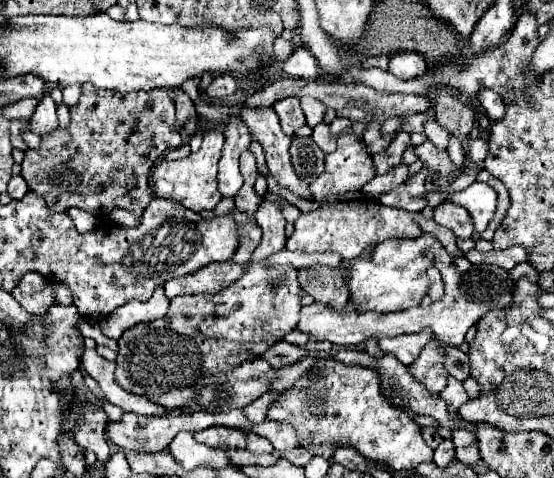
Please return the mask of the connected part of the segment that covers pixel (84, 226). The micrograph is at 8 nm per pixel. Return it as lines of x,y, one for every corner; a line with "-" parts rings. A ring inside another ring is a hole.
70,208
68,214
80,232
88,232
96,228
96,218
92,214
84,214
84,210
76,210
76,208

